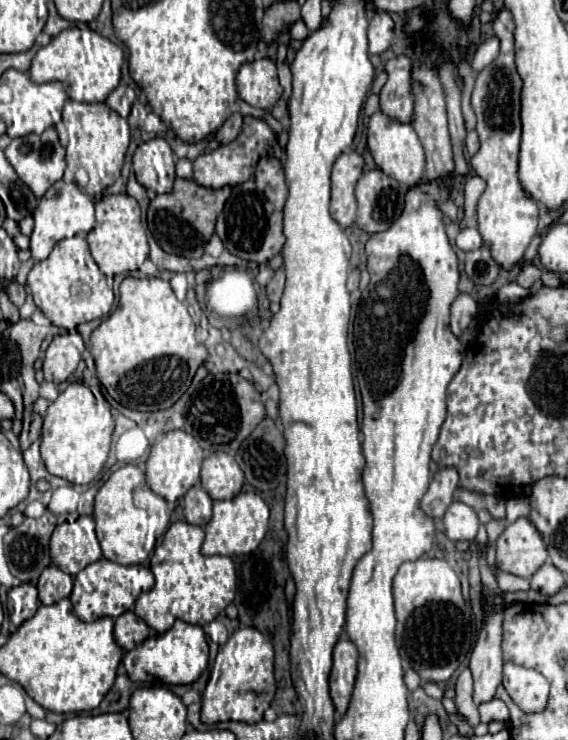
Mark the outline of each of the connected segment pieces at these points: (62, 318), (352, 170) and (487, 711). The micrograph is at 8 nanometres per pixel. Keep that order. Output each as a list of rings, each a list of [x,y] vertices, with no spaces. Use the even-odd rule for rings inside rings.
[[[80,235],[58,241],[50,257],[36,263],[28,273],[28,287],[36,307],[56,327],[64,327],[68,331],[76,329],[80,323],[106,317],[114,303],[114,293],[106,283],[106,275],[100,273],[90,255],[86,239]]]
[[[356,151],[342,153],[332,167],[332,217],[348,227],[356,219],[356,181],[364,171],[364,159]]]
[[[492,699],[488,703],[482,703],[478,707],[478,711],[480,711],[482,723],[490,723],[490,721],[506,721],[508,723],[508,719],[510,719],[506,703],[500,699]]]

